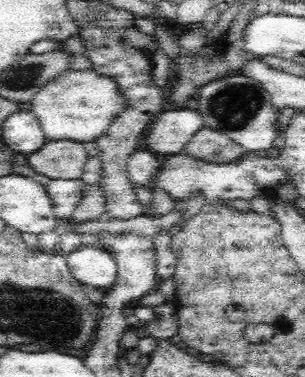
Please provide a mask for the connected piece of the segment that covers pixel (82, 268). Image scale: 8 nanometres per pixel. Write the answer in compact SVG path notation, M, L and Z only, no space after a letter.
M82 245L67 256L70 275L81 285L107 291L116 282L116 258L100 246Z

